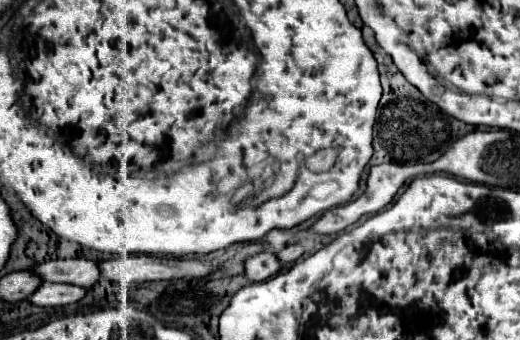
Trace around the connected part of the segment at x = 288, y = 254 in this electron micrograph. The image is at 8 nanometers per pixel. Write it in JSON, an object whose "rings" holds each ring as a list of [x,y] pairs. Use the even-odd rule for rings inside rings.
{"rings":[[[288,245],[288,247],[284,247],[282,251],[278,251],[276,257],[278,257],[278,261],[282,261],[282,263],[292,263],[292,261],[296,261],[302,253],[304,253],[304,247],[302,247],[302,245]]]}

